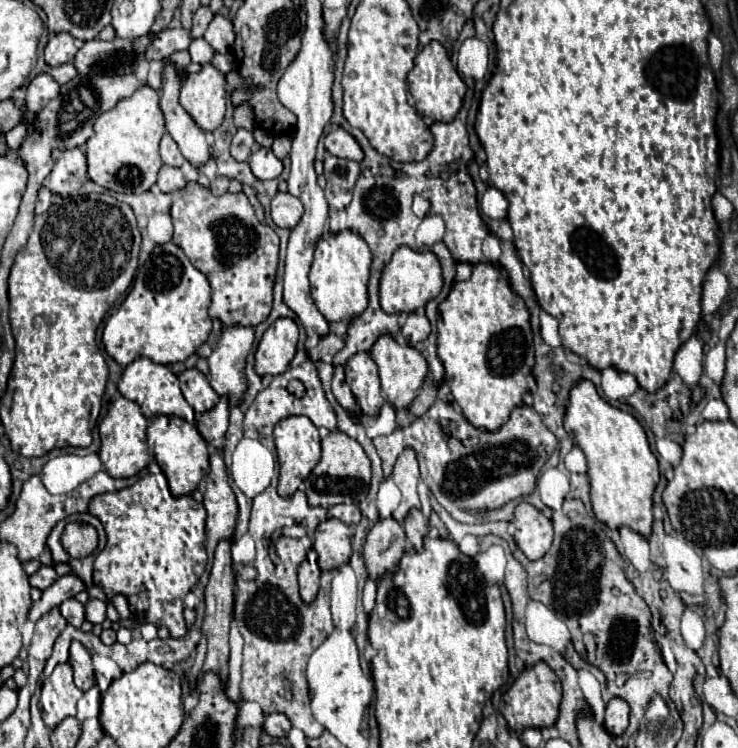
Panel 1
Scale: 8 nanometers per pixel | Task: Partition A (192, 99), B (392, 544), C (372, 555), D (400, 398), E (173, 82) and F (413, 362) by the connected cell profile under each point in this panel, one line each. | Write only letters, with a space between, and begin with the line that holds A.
A
B C
D F
E

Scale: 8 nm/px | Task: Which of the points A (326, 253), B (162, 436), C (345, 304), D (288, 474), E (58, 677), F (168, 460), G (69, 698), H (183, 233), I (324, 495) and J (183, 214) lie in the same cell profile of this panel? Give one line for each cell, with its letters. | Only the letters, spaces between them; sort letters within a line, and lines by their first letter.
A C
B F
D
E G
H J
I

